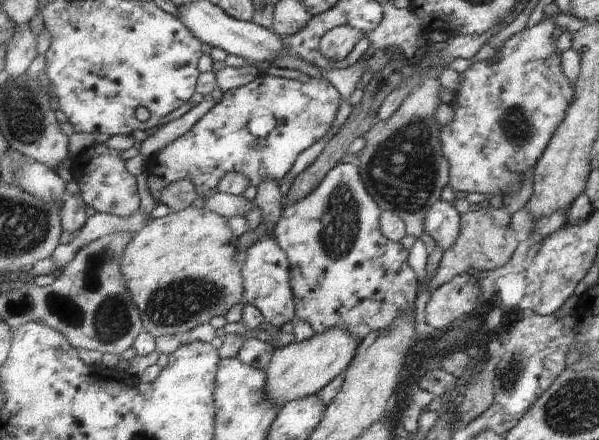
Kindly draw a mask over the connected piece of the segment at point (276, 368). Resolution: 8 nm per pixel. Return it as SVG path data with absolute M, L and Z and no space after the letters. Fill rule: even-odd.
M332 328L316 333L309 340L277 349L267 368L268 396L283 406L294 400L319 394L353 364L353 357L355 357L355 351L359 349L359 344L360 341L346 328Z

